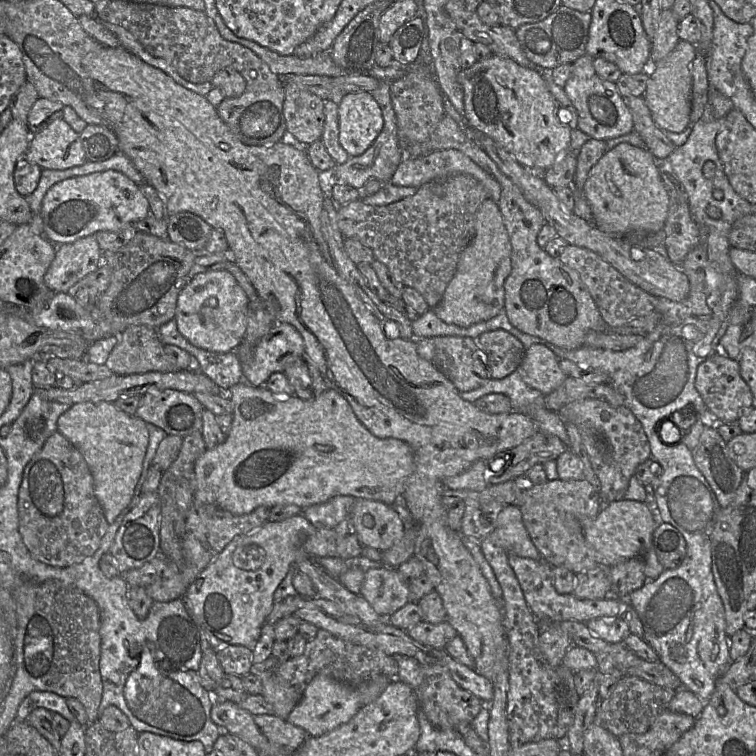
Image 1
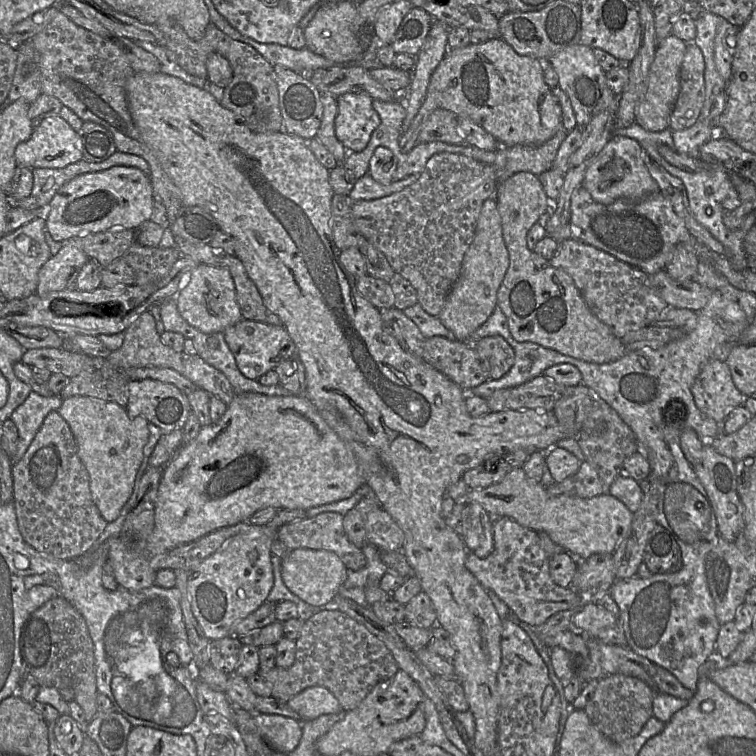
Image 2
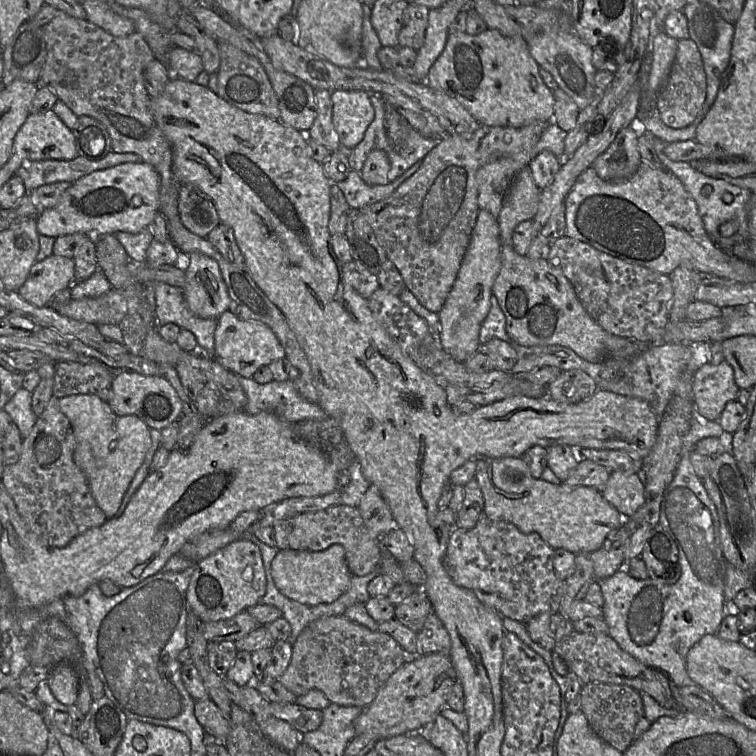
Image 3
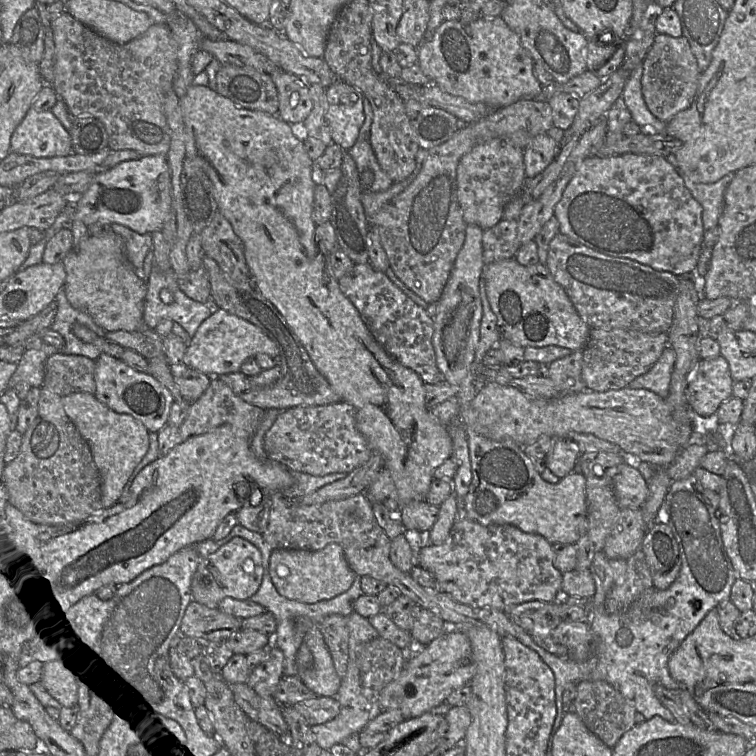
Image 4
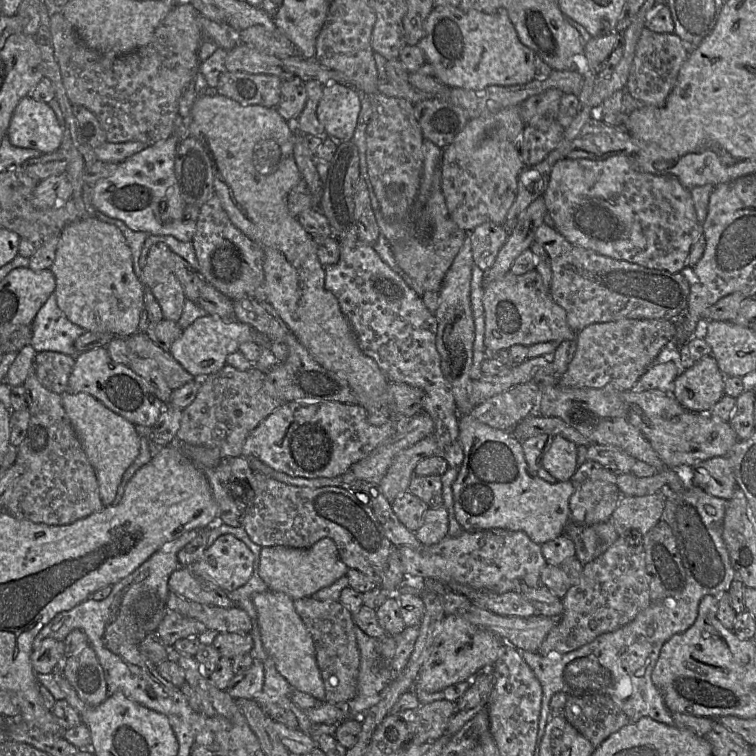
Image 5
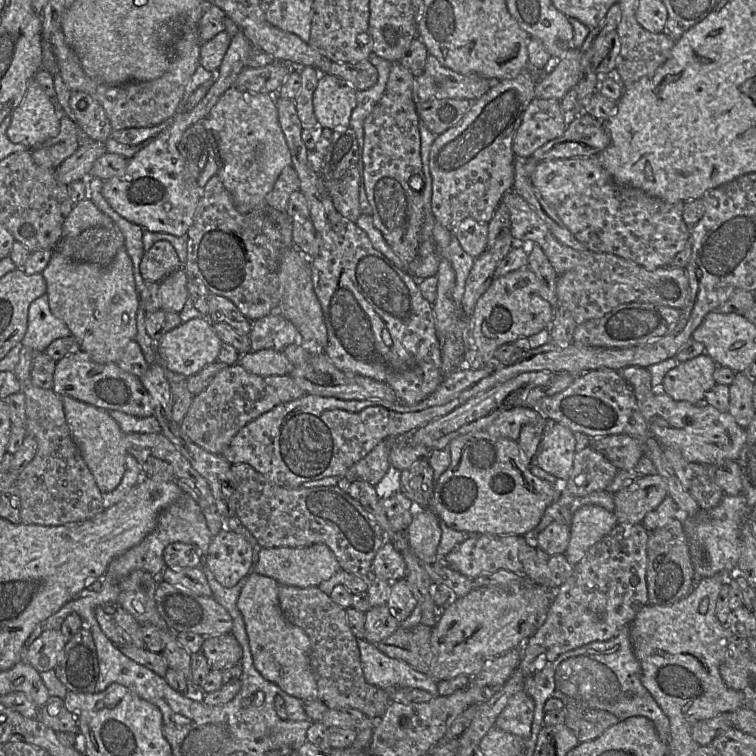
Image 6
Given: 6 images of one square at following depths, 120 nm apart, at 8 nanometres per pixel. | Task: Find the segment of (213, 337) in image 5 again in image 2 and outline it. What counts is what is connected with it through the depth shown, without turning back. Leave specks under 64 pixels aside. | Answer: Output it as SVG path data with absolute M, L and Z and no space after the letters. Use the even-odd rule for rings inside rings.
M242 319L224 331L224 338L234 355L240 372L251 380L257 380L283 361L296 354L296 346L282 325Z

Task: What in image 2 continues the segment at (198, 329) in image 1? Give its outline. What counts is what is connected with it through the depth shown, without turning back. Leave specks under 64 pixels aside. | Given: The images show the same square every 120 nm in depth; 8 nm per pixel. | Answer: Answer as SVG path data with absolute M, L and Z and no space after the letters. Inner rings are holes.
M200 263L194 268L175 296L183 319L203 333L222 332L242 320L236 291L229 270Z

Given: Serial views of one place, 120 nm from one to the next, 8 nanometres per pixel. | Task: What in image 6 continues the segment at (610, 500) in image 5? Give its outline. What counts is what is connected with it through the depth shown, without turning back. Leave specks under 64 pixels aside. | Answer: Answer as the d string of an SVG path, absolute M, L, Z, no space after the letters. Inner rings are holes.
M587 446L575 453L570 477L563 483L562 490L577 497L606 491L617 471L601 454Z

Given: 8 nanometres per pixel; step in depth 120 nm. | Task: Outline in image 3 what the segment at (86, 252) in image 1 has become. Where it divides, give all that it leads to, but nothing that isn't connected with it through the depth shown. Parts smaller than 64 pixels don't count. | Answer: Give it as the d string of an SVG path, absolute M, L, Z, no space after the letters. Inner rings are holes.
M51 254L36 261L18 294L36 307L47 306L56 293L74 282L74 260Z

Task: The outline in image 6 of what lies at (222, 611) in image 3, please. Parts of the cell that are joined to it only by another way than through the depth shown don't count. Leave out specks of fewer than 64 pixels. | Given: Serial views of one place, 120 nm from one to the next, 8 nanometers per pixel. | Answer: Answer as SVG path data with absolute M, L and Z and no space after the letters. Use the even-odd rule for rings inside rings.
M223 528L209 544L203 565L224 587L233 587L249 575L252 548L240 534Z

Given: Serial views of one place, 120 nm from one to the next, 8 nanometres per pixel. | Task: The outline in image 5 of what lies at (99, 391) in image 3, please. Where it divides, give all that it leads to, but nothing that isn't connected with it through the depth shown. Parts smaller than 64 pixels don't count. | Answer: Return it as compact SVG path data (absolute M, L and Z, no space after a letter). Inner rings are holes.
M41 351L36 354L34 371L45 388L61 395L68 392L69 376L74 364L73 356L54 351Z

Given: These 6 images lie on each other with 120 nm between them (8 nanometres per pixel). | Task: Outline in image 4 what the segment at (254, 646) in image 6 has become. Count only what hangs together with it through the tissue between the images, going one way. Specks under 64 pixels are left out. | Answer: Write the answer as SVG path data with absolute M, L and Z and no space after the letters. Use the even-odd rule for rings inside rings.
M318 627L310 628L303 639L313 656L313 665L304 671L298 671L303 684L317 697L334 697L340 687L332 657L326 647Z

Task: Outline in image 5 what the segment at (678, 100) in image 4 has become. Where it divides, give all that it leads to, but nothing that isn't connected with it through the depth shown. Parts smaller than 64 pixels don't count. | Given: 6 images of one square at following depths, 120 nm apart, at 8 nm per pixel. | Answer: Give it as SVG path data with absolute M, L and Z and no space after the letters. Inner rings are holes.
M645 27L636 46L625 89L640 105L663 106L688 55L675 33L657 33Z

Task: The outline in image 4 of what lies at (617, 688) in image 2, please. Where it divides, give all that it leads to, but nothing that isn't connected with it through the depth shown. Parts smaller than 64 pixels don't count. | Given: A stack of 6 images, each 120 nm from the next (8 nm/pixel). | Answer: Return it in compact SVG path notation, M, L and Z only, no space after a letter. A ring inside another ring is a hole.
M581 681L578 683L576 697L572 703L575 707L574 712L585 726L610 748L613 748L619 739L636 724L637 711L633 702L605 681Z

